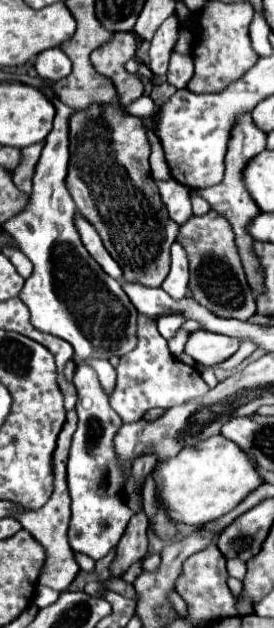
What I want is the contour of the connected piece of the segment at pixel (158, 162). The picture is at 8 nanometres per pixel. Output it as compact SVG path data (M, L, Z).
M142 117L141 119L147 126L147 137L151 145L151 155L149 158L151 175L155 179L168 180L171 178L170 168L168 167L168 164L166 162L165 155L159 139L152 131L152 118Z

